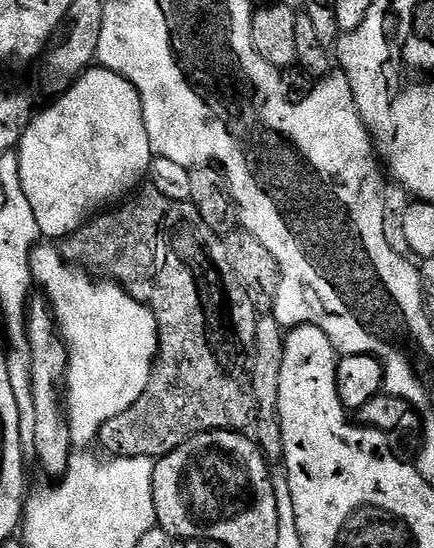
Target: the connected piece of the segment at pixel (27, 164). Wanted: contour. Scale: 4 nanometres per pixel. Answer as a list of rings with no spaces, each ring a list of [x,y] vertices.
[[[91,66],[55,100],[58,101],[43,112],[41,109],[31,119],[16,151],[24,194],[32,206],[41,235],[65,238],[73,236],[99,210],[109,209],[118,202],[113,200],[128,195],[142,179],[145,181],[151,171],[152,153],[140,94],[121,74]]]

